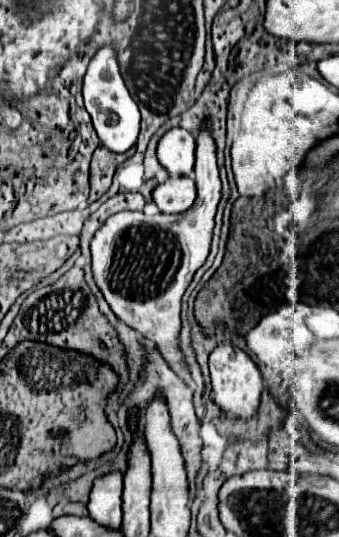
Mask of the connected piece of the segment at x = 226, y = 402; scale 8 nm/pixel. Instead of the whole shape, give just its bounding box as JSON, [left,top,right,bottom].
[210,342,262,418]

